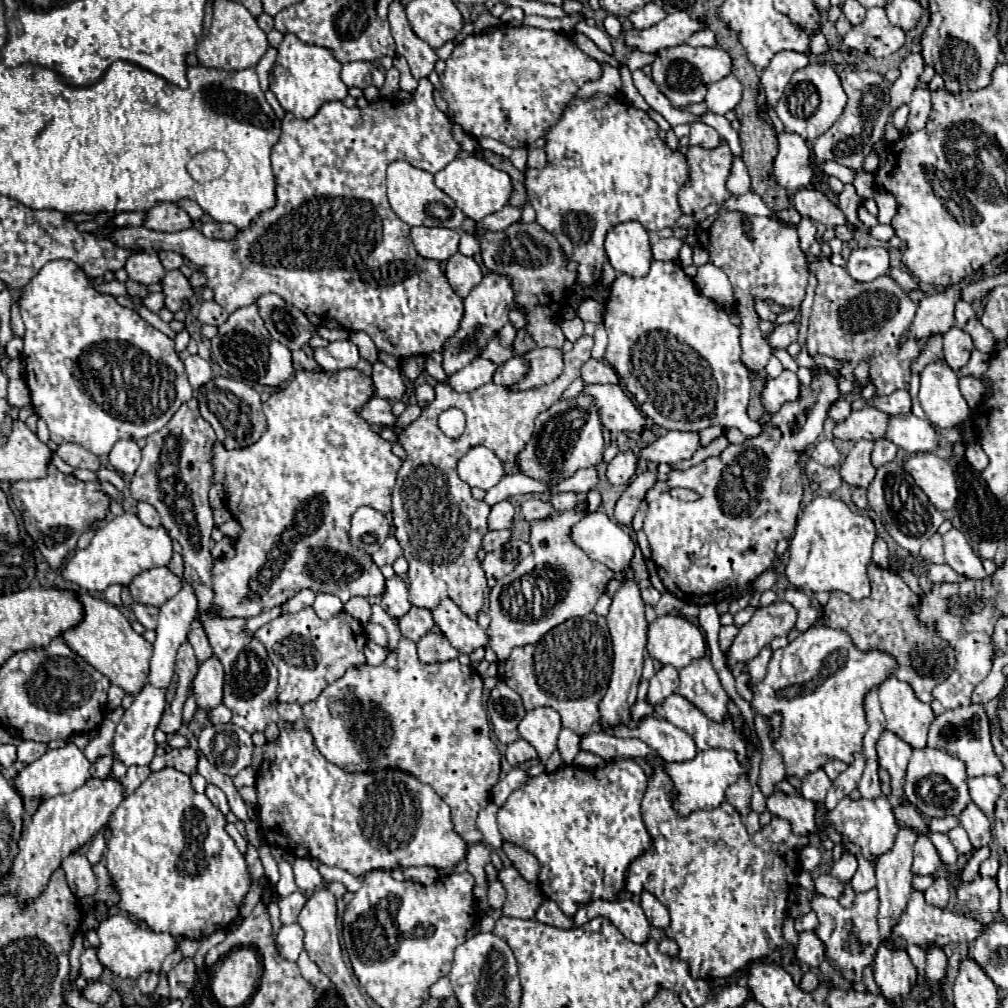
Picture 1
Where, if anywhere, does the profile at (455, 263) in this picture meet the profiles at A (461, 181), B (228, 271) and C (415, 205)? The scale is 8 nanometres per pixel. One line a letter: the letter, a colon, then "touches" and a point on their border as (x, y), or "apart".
A: apart
B: touches (451, 287)
C: apart

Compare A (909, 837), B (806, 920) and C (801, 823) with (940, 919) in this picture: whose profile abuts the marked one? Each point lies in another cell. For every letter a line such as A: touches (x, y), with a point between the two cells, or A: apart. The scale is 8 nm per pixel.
A: touches (900, 914)
B: apart
C: apart

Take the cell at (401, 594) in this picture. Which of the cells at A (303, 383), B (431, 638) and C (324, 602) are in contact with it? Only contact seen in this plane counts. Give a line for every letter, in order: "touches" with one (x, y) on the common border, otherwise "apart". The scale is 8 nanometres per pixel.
A: touches (384, 588)
B: apart
C: apart

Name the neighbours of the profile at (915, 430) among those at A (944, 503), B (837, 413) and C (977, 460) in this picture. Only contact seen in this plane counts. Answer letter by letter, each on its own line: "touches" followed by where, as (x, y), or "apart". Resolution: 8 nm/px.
A: touches (921, 452)
B: apart
C: apart

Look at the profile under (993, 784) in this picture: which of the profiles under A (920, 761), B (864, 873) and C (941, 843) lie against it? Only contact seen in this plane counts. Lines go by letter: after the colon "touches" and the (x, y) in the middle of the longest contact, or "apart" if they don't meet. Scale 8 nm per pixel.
A: touches (968, 789)
B: apart
C: apart

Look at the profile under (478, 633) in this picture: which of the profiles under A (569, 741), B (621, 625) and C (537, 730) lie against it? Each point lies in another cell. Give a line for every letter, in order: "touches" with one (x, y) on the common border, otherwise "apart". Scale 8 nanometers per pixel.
A: apart
B: apart
C: apart

